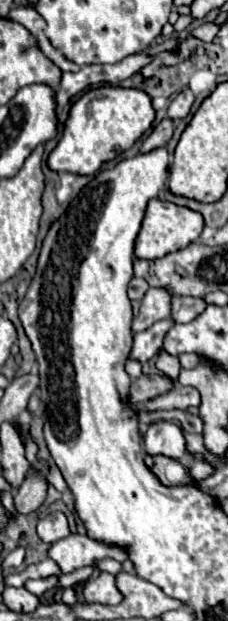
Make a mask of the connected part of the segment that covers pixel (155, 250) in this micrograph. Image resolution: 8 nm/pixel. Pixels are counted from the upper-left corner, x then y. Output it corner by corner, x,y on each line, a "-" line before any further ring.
152,199
148,203
140,233
136,237
136,245
134,245
134,255
138,259
160,259
168,253
180,251
184,247
188,247
190,243
194,243
200,233
204,229
204,219
200,213
188,209
188,207
178,207
170,201
160,201
160,199

